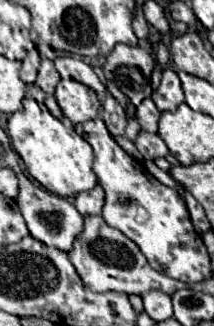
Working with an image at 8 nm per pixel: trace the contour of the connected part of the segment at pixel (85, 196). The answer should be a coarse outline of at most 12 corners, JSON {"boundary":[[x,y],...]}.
{"boundary":[[102,187],[76,195],[82,215],[102,213]]}

